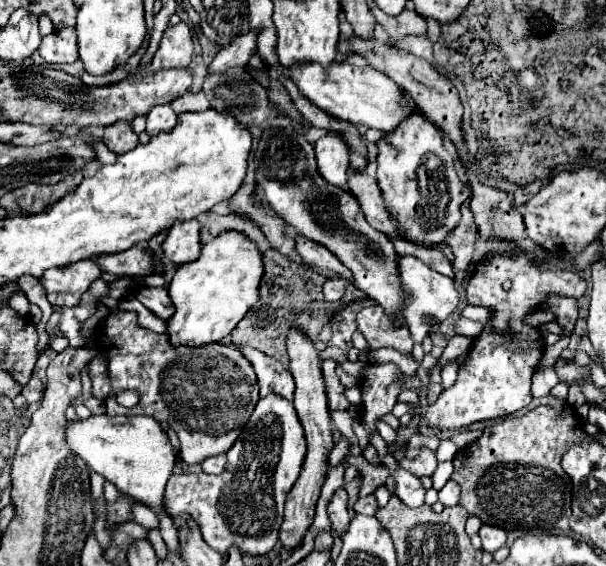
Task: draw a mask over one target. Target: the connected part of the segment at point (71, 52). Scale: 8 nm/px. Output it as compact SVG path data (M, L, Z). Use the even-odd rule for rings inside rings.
M66 25L66 27L56 29L50 35L42 37L38 53L48 63L72 63L72 61L76 61L78 59L76 29Z

